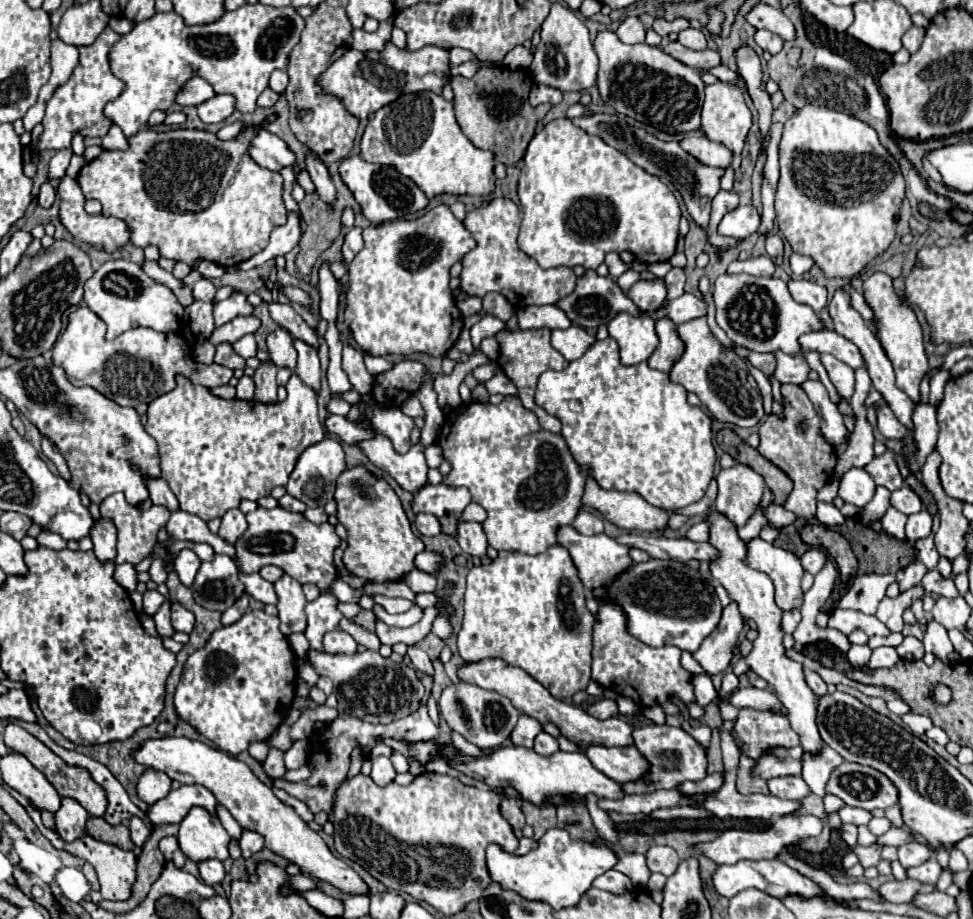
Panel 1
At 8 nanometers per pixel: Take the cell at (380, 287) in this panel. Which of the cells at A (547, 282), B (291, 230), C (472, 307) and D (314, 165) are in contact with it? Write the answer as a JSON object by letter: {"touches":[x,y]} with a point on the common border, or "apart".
{"A":{"touches":[471,237]},"B":"apart","C":{"touches":[459,309]},"D":"apart"}

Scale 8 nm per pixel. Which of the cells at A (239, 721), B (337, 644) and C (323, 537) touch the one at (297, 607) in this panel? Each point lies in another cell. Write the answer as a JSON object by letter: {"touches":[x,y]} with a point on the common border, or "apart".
{"A":{"touches":[279,626]},"B":"apart","C":{"touches":[293,578]}}

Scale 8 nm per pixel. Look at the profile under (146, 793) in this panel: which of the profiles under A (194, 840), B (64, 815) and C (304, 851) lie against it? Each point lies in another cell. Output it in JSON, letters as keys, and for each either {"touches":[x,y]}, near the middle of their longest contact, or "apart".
{"A":"apart","B":"apart","C":{"touches":[161,771]}}

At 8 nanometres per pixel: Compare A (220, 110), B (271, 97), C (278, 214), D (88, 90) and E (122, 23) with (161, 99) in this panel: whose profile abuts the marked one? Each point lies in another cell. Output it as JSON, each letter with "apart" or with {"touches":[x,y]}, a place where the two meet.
{"A":{"touches":[231,95]},"B":{"touches":[259,96]},"C":{"touches":[137,132]},"D":{"touches":[117,77]},"E":{"touches":[129,32]}}

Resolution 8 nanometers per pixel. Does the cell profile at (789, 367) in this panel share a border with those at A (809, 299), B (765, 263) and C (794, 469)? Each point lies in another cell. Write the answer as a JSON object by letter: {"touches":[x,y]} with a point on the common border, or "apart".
{"A":"apart","B":"apart","C":{"touches":[790,383]}}

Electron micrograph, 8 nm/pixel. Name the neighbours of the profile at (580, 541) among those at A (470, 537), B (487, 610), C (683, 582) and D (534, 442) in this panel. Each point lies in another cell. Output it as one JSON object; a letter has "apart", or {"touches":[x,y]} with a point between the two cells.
{"A":"apart","B":{"touches":[574,564]},"C":{"touches":[619,575]},"D":{"touches":[559,528]}}

